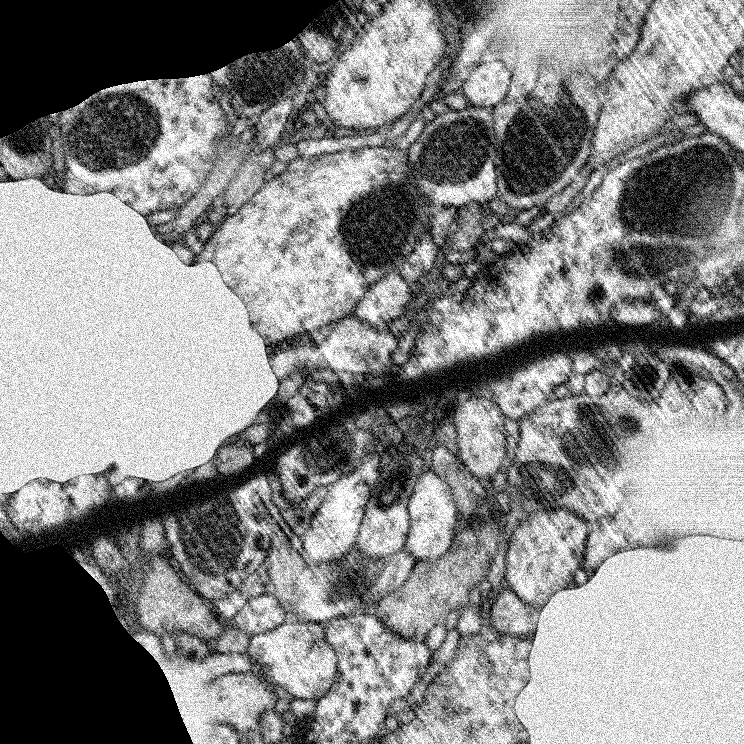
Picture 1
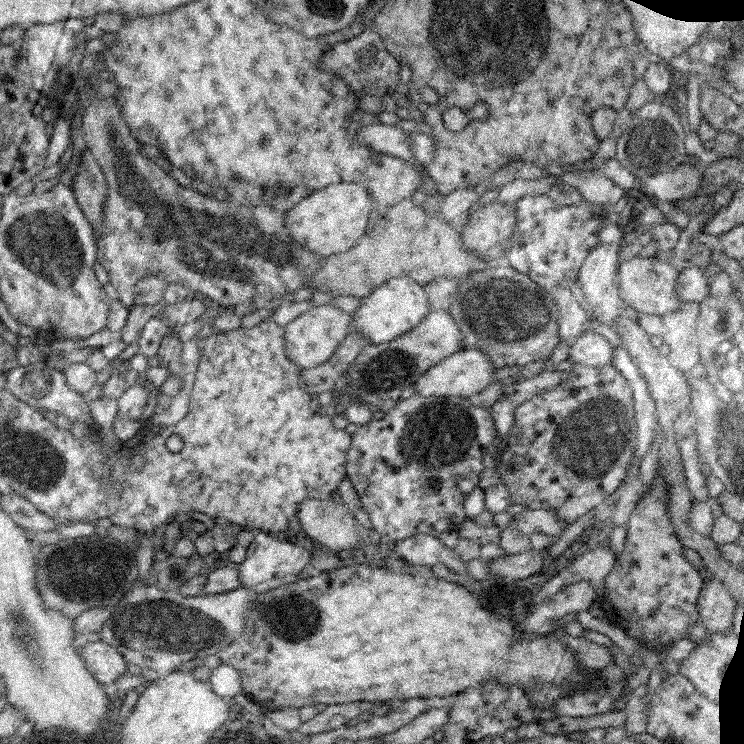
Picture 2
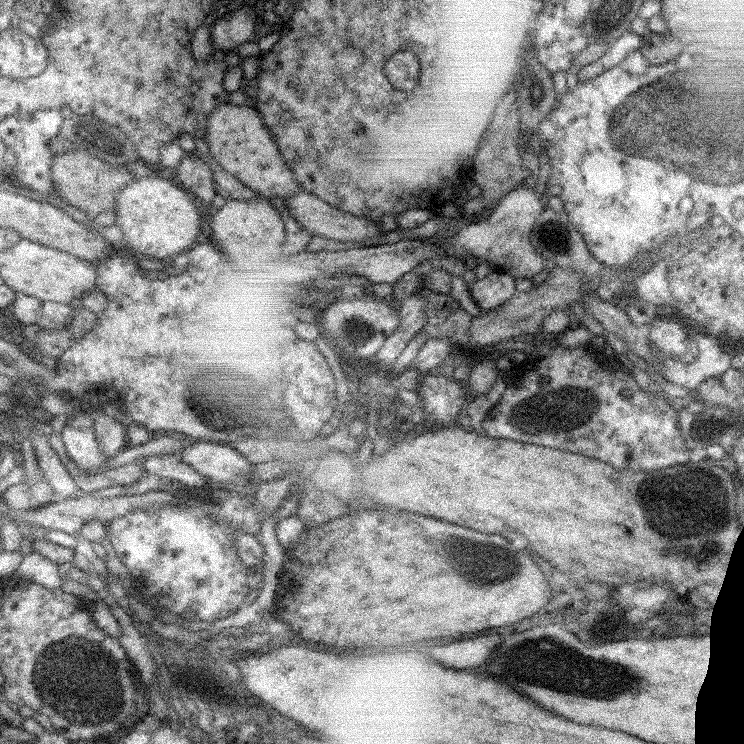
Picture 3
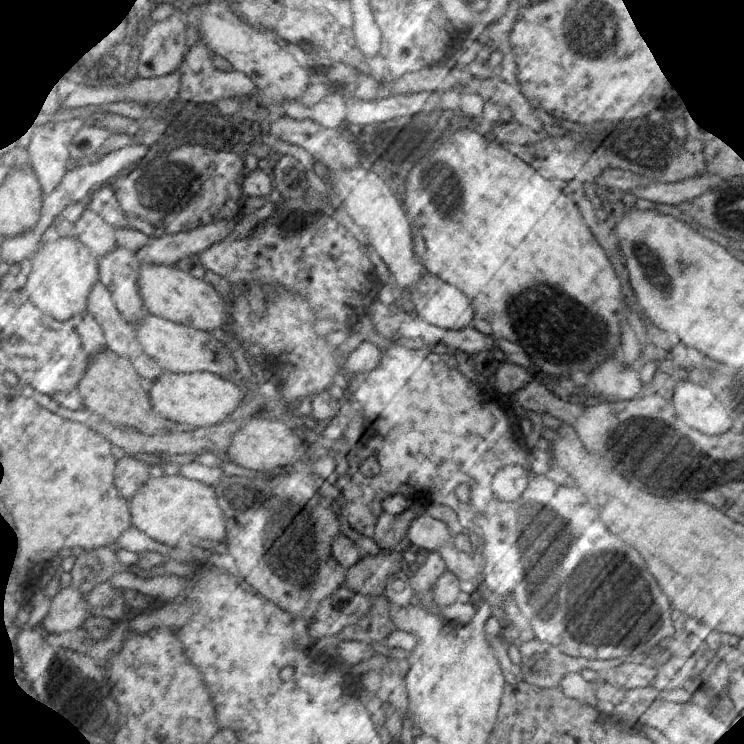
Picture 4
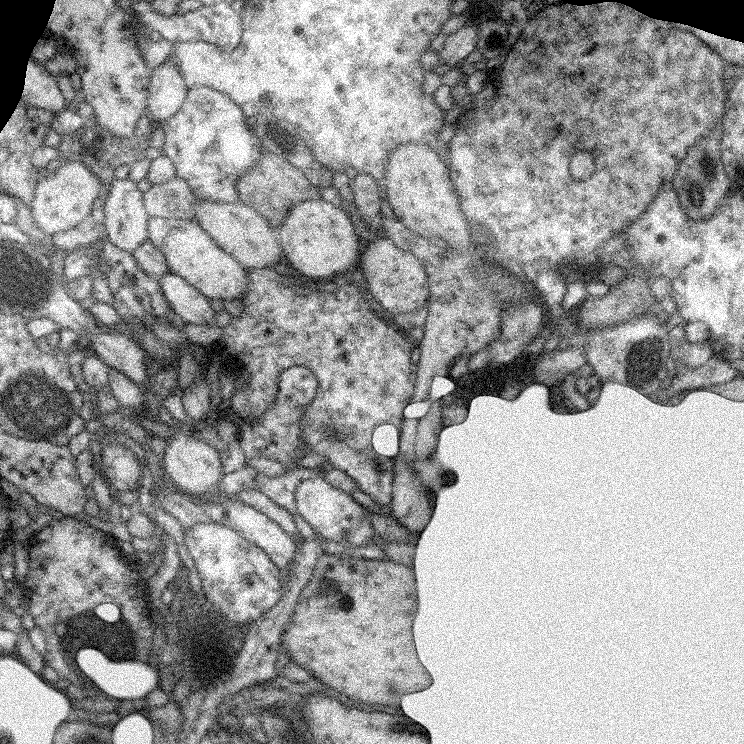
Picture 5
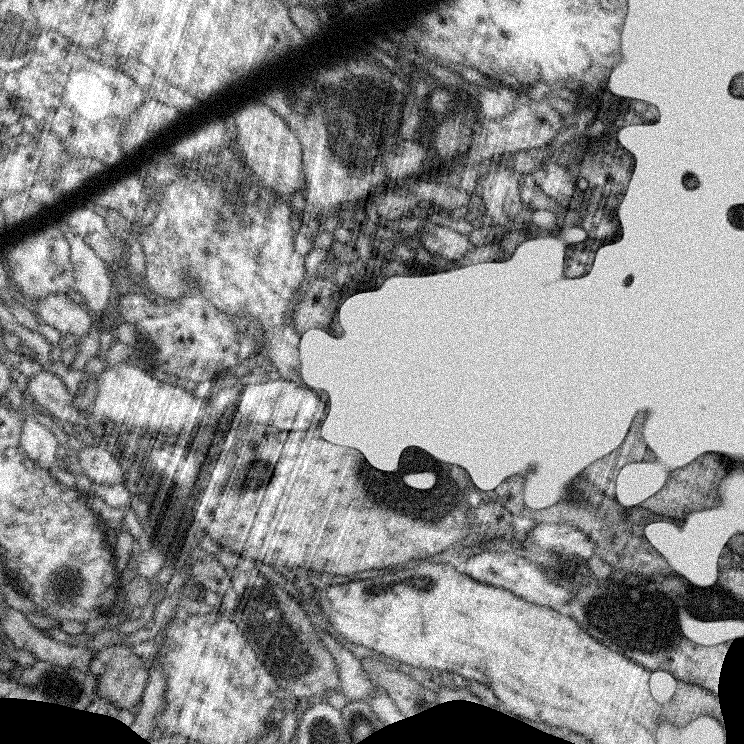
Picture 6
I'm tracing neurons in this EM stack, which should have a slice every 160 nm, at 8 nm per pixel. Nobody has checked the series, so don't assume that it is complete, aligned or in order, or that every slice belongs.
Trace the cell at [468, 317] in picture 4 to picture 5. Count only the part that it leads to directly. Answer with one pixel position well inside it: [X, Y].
[333, 516]

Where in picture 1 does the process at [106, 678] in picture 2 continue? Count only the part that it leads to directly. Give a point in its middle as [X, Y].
[486, 84]

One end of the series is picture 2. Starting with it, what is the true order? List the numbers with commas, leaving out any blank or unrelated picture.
2, 1, 4, 6, 5, 3

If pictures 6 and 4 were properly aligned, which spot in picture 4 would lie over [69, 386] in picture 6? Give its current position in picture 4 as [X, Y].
[291, 139]

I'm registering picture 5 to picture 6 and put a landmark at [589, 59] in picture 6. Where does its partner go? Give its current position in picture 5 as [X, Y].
[740, 290]

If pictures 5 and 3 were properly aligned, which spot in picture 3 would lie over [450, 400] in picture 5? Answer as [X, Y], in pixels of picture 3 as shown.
[343, 344]

